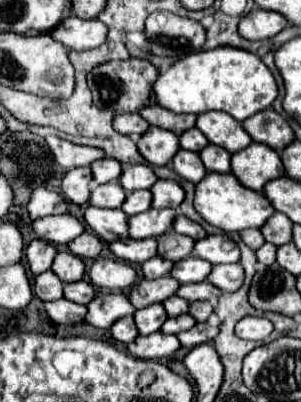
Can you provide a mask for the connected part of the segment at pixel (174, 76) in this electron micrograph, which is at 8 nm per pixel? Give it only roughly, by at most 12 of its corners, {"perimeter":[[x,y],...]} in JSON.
{"perimeter":[[220,46],[154,82],[176,114],[220,110],[244,122],[278,86],[248,50]]}

